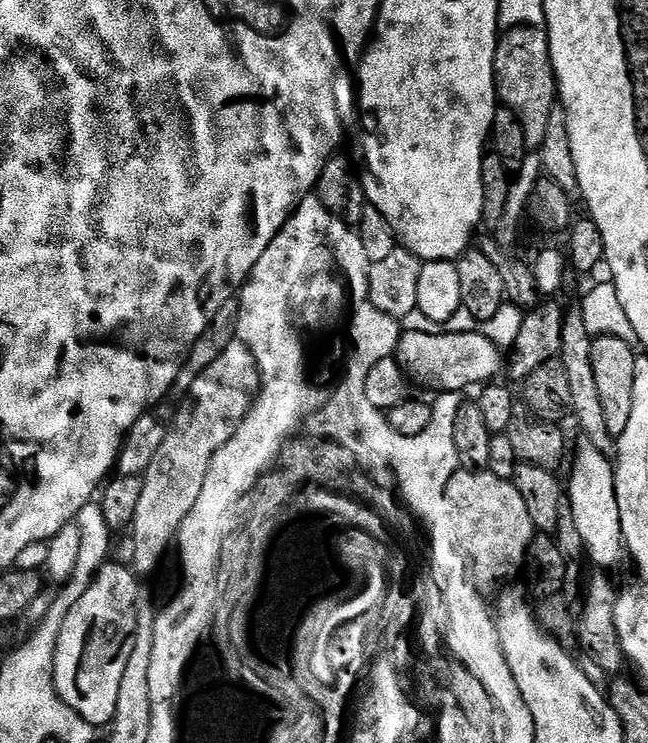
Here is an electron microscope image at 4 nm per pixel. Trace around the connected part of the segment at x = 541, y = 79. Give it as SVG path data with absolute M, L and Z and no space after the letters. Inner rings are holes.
M543 27L509 28L499 37L496 45L496 94L499 103L514 110L518 122L522 122L529 149L543 149L544 139L550 130L550 116L558 106L556 71L552 68L552 45L549 44L548 33Z

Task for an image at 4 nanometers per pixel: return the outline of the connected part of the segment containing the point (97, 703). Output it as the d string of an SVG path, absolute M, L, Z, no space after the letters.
M120 562L103 564L100 573L84 589L82 598L74 602L66 622L62 622L52 663L52 683L56 685L56 693L60 695L61 702L73 708L86 723L93 726L111 725L116 717L118 686L122 686L122 674L126 670L126 662L130 662L132 636L136 632L136 604L142 599L142 592L136 589L136 583L138 577L131 567Z

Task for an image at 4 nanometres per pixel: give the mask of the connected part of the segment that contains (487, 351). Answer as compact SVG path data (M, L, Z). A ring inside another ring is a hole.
M432 330L436 332L408 332L405 331L400 337L394 357L404 371L409 381L417 380L428 388L433 388L433 393L459 392L463 393L464 388L471 384L484 386L495 381L496 376L502 372L502 352L490 338L483 335L480 330L474 332L444 332L448 330Z

